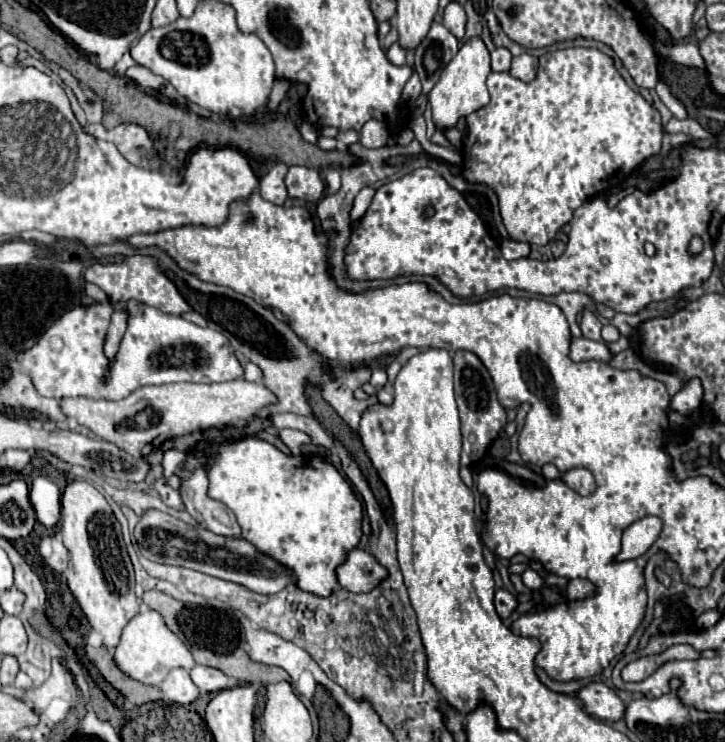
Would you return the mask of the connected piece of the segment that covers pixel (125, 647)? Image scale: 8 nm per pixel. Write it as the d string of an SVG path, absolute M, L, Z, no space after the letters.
M141 607L141 611L123 629L121 641L115 649L115 663L131 679L153 687L159 687L161 679L165 679L171 669L183 667L189 671L195 665L193 657L189 655L189 649L181 643L181 639L177 639L177 635L173 635L165 627L161 615L157 615L157 611L149 607Z

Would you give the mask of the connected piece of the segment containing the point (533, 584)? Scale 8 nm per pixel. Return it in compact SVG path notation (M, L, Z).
M527 569L521 577L523 577L523 583L525 583L529 589L541 589L541 587L543 587L543 579L541 579L533 569Z

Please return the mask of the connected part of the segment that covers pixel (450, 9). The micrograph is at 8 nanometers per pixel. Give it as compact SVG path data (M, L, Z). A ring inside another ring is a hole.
M451 1L445 9L445 17L443 17L443 25L461 41L465 37L465 11L457 1Z

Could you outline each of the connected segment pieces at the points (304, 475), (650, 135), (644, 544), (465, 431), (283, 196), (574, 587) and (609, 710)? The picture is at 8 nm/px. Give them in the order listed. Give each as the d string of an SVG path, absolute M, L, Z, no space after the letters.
M257 437L211 443L205 447L205 457L209 479L207 495L215 501L221 501L235 513L243 531L243 539L253 543L257 551L285 565L301 591L313 593L317 597L331 595L339 587L337 567L345 563L347 553L359 545L363 535L363 507L349 481L319 455L285 455L275 445Z
M571 47L571 49L561 49L561 51L555 51L549 55L541 55L537 77L531 83L511 81L509 73L491 73L487 79L487 89L491 93L489 105L467 117L467 139L465 139L465 147L463 147L463 177L473 183L487 183L489 187L495 189L495 193L499 197L499 209L501 209L503 223L513 241L523 241L523 243L539 246L546 245L547 241L555 238L565 223L571 221L573 211L577 207L581 207L581 203L585 203L593 195L599 195L601 191L609 189L611 185L623 181L623 177L627 177L635 167L639 167L647 157L657 155L661 151L663 127L661 127L659 111L653 105L649 105L639 93L635 93L613 67L613 59L597 49Z
M643 517L635 521L623 531L623 549L617 555L617 559L623 561L623 559L633 559L643 555L657 541L659 533L661 533L661 519Z
M457 351L453 355L453 363L455 363L455 399L461 415L461 435L463 435L461 465L471 465L485 455L491 441L505 427L507 417L505 417L505 409L497 401L491 375L481 363L481 359L471 351Z
M277 163L259 183L259 195L275 205L283 205L287 201L287 189L285 189L285 173L287 173L285 163Z
M571 579L567 583L567 597L569 599L585 599L595 593L595 587L591 583L585 583L585 579Z
M587 683L579 689L577 697L585 705L585 711L603 721L619 721L625 713L623 701L605 683Z

